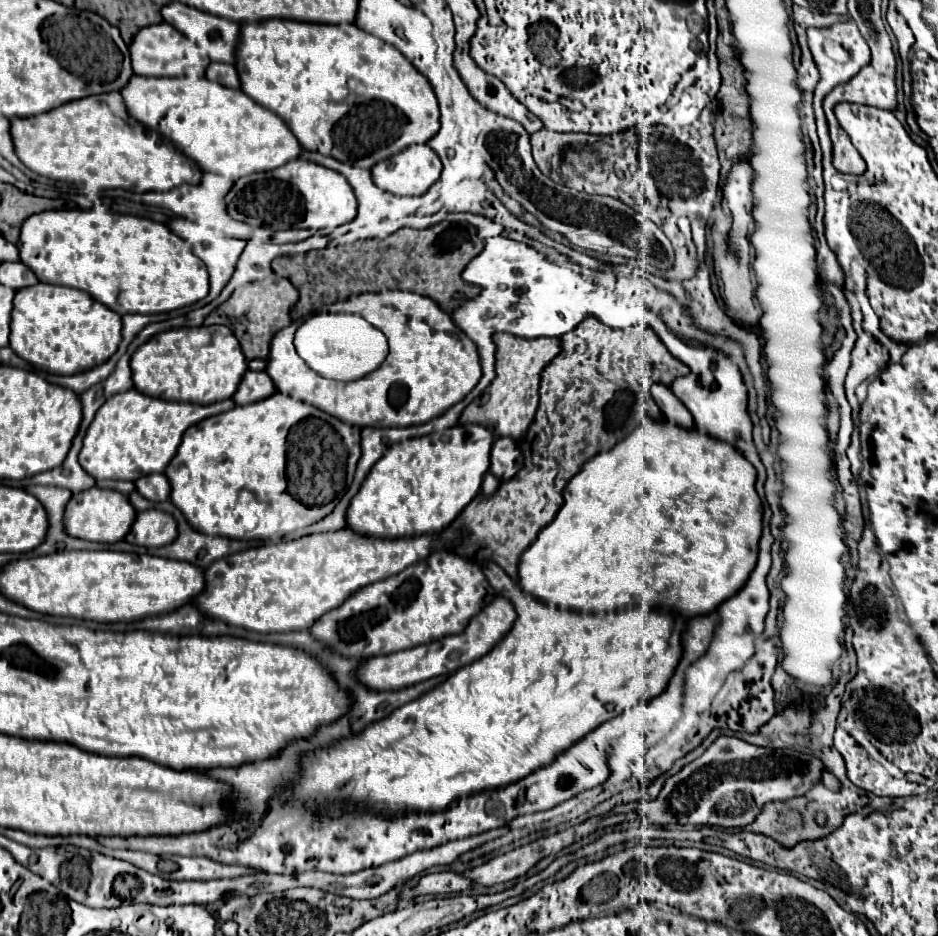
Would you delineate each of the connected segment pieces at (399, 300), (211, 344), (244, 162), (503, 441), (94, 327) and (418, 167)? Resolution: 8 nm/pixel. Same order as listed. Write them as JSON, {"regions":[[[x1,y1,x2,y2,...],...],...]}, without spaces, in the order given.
{"regions":[[[408,291,362,293,328,307,334,313,358,313,388,337,390,353,386,361,356,381,334,381,314,373,294,349,294,333,302,321,278,331,270,343,266,373,272,377,276,391,302,403,314,405,328,415,354,427,410,427,422,425,442,415,446,409,464,399,480,381,482,369,476,345,454,325,432,299]],[[224,325,180,327,154,335,130,361,134,387,164,401,210,405,230,399,246,373,246,359,238,339]],[[132,75,122,87,128,115,164,135,180,153,196,161,202,171,228,179,272,171,298,157,302,149,286,123,240,89,222,87,206,77,142,77]],[[500,437,492,445,490,453,490,473,500,481,512,479,522,467,522,451,510,437]],[[38,283,34,287,24,287,16,293,12,309,12,333,10,333,10,347,12,351,22,357,24,361,32,363,40,371,58,373,58,375,76,375,84,373,96,365,102,365,106,359,114,355,122,339,122,321,120,317,110,311,106,305,94,301,84,291,72,287,58,287]],[[410,145,404,151,396,153,392,161,384,159,384,161,376,163,370,171,372,171,374,183,378,187,382,187,384,191,390,191,394,195,422,195,440,177,442,163,428,145]]]}

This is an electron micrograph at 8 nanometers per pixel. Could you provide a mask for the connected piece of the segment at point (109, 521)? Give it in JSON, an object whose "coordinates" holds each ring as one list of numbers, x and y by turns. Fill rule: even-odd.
{"coordinates":[[92,487,80,493,72,493,64,509,64,533,76,539,94,541,94,543,116,543,126,537,134,517,136,517,136,511,128,503,126,495,112,489]]}

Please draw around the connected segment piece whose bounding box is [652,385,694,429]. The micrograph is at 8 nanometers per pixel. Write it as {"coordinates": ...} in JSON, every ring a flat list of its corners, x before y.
{"coordinates":[[654,385,652,387,652,397,656,401,656,405,660,407,660,411,664,413,668,423,674,423,682,429,692,429,694,421,690,411,682,405,682,401,670,391,670,387,666,385]]}

